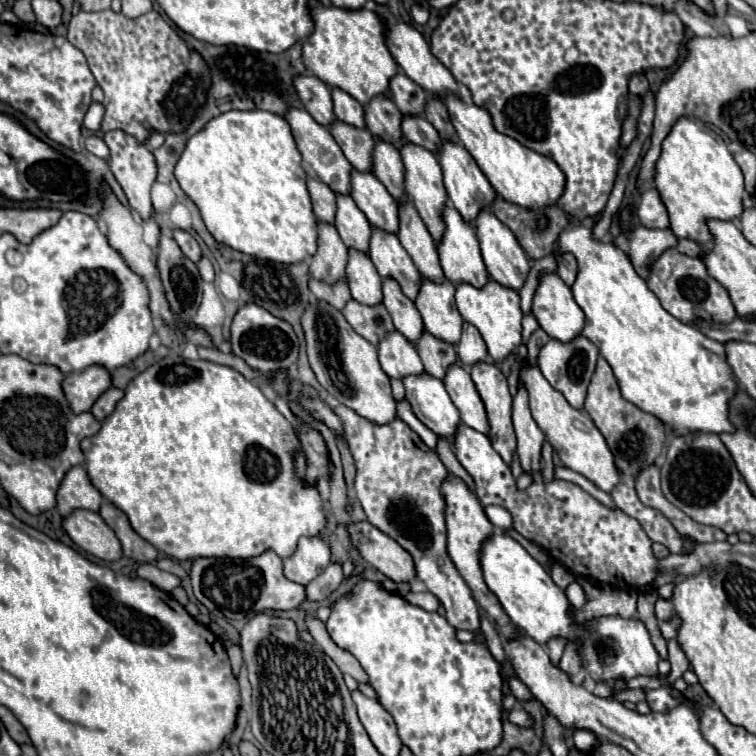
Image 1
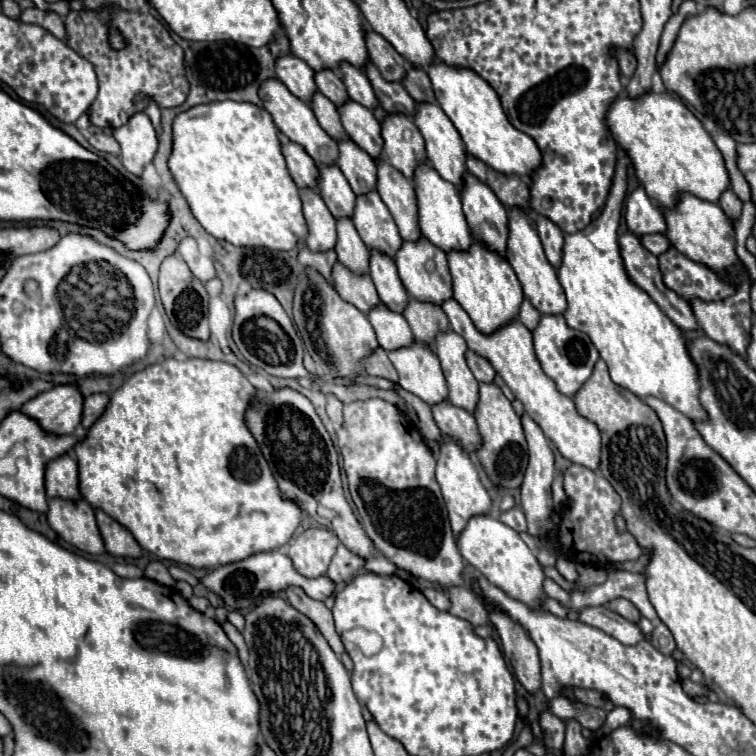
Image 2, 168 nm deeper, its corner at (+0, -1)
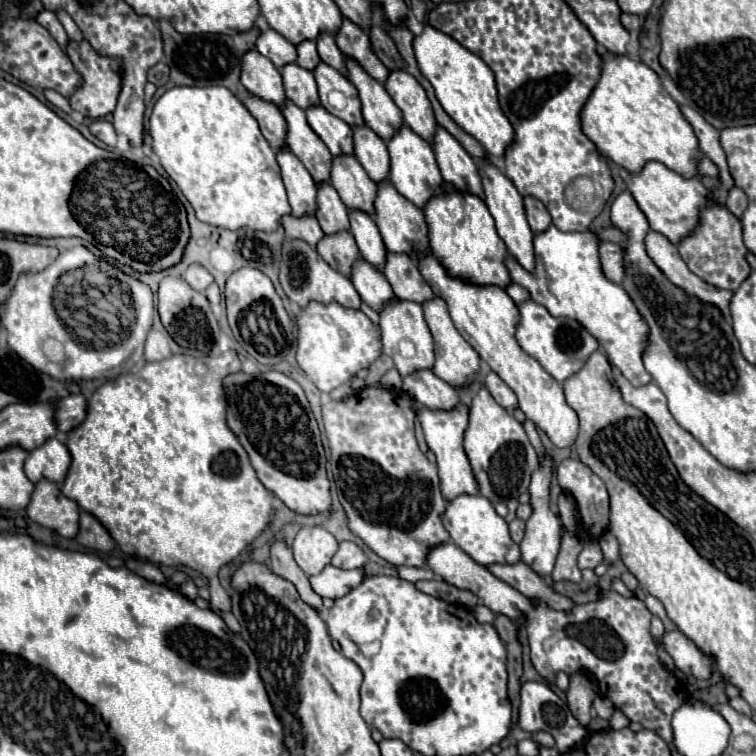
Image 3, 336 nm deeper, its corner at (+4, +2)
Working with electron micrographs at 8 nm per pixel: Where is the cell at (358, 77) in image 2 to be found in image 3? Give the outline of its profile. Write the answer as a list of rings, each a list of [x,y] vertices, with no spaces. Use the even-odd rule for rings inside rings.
[[[320,35],[320,37],[318,37],[318,41],[316,41],[316,45],[318,45],[320,59],[322,59],[326,65],[334,67],[340,75],[348,77],[348,69],[346,69],[344,55],[342,55],[342,51],[338,49],[338,45],[336,45],[334,37],[332,37],[332,35]]]

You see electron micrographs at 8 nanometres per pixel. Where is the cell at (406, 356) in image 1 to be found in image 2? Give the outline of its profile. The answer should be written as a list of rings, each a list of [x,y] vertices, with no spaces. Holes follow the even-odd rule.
[[[384,302],[376,304],[368,312],[368,320],[374,326],[378,344],[384,350],[396,350],[396,348],[412,344],[412,332],[408,328],[408,322],[404,320],[400,312],[390,310]]]

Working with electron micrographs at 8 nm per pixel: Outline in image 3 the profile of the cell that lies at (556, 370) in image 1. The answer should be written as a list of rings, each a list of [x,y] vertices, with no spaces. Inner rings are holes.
[[[532,299],[518,305],[520,309],[520,325],[516,331],[518,345],[536,359],[558,383],[564,383],[568,377],[578,373],[586,359],[598,349],[598,341],[578,323],[566,317],[552,317],[548,309],[534,303]]]

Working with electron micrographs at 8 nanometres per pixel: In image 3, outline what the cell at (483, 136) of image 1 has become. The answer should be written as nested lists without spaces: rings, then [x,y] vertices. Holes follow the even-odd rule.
[[[426,25],[424,33],[414,39],[414,53],[422,75],[432,83],[436,97],[450,119],[472,135],[488,155],[498,159],[504,157],[506,149],[516,141],[516,133],[500,109],[494,73],[490,67],[476,53],[464,49],[458,41],[438,29],[432,29],[430,25]]]

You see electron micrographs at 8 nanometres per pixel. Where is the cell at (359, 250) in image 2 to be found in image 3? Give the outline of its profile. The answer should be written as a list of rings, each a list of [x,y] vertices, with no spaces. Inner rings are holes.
[[[324,183],[318,185],[318,213],[316,219],[326,235],[350,231],[350,215],[346,205],[340,201],[336,189]]]

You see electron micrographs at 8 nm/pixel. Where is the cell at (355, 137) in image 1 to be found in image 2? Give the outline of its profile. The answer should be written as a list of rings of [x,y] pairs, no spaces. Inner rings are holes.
[[[314,92],[312,94],[312,100],[310,100],[310,106],[312,106],[312,112],[318,120],[318,124],[336,140],[346,140],[346,132],[340,124],[340,116],[338,116],[338,110],[336,106],[322,94],[322,92]]]

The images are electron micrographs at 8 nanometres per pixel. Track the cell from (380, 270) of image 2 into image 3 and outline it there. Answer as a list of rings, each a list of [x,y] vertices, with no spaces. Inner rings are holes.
[[[350,211],[350,231],[356,239],[356,245],[360,249],[360,255],[364,261],[368,261],[376,271],[384,271],[386,265],[386,249],[384,241],[380,237],[380,231],[376,229],[376,223],[360,211]]]

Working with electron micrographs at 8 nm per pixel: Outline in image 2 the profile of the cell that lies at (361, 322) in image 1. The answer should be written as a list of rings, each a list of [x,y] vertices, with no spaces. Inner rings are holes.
[[[336,262],[332,268],[332,282],[334,288],[340,292],[340,296],[354,304],[358,310],[362,310],[364,314],[378,304],[378,292],[372,284],[372,278],[368,274],[356,274],[356,272],[348,272],[348,268],[344,268],[344,264]]]

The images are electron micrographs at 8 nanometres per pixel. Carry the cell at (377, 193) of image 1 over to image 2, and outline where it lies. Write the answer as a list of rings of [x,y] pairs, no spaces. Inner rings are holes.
[[[336,140],[338,144],[338,168],[348,178],[356,194],[364,194],[376,188],[376,164],[374,160],[354,142]]]

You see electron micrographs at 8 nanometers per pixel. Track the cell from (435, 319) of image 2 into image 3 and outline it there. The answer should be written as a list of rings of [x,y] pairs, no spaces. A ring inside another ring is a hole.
[[[386,253],[384,277],[392,285],[394,295],[402,301],[426,303],[434,299],[430,285],[424,281],[424,277],[418,271],[418,265],[410,257]]]

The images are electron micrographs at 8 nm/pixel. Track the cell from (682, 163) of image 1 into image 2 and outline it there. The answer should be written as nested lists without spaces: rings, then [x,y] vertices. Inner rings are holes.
[[[644,92],[638,98],[618,96],[606,112],[606,126],[634,166],[634,174],[646,194],[660,206],[674,206],[682,192],[718,202],[720,194],[730,188],[724,158],[714,140],[702,122],[672,94]]]

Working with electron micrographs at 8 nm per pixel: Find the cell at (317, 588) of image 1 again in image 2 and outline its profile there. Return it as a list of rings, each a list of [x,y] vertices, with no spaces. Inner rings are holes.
[[[340,544],[338,550],[336,550],[336,554],[334,554],[334,558],[332,558],[332,562],[330,562],[328,576],[336,584],[348,582],[350,578],[354,578],[364,568],[366,562],[368,562],[368,558],[356,556],[352,550],[348,550],[344,544]]]

